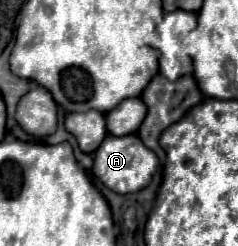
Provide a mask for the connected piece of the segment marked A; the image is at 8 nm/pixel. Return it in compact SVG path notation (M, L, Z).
M108 134L104 138L104 142L100 144L100 148L94 154L94 166L92 166L92 174L110 190L118 192L118 194L130 194L130 192L138 192L144 186L148 186L148 182L152 180L152 174L158 166L158 158L152 150L148 150L140 138L136 134L128 134L128 136L112 136Z

